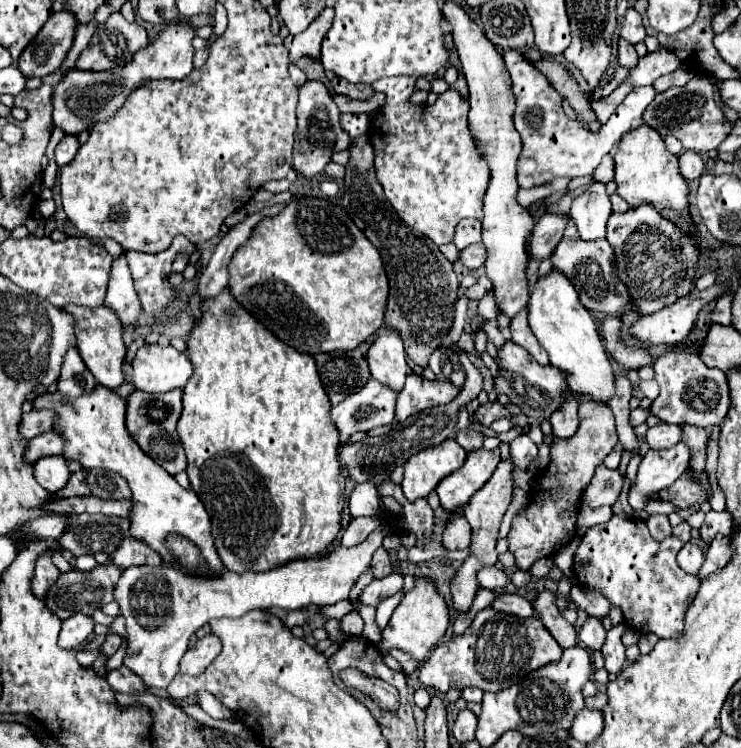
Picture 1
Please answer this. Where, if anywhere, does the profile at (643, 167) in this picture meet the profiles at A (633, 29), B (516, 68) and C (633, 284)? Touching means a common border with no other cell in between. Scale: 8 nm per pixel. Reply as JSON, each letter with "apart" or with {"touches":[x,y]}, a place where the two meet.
{"A":"apart","B":{"touches":[622,136]},"C":{"touches":[647,203]}}

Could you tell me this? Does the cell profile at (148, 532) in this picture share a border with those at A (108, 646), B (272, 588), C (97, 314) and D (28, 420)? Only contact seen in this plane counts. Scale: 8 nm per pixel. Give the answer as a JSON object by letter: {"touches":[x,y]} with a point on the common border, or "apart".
{"A":"apart","B":{"touches":[170,565]},"C":{"touches":[105,385]},"D":{"touches":[52,411]}}

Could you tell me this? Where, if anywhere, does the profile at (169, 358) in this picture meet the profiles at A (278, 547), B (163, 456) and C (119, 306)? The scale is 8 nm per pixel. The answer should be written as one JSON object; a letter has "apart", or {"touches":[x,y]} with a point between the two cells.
{"A":{"touches":[192,369]},"B":{"touches":[158,392]},"C":"apart"}

